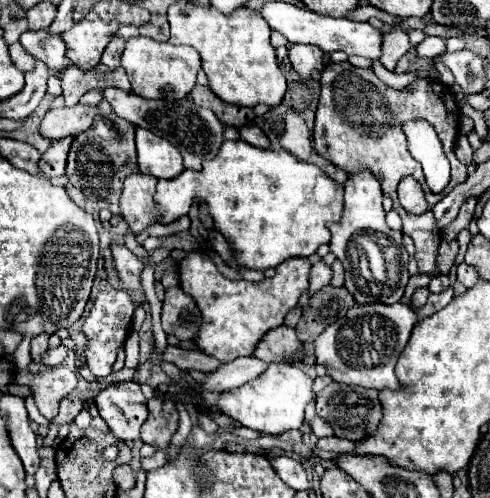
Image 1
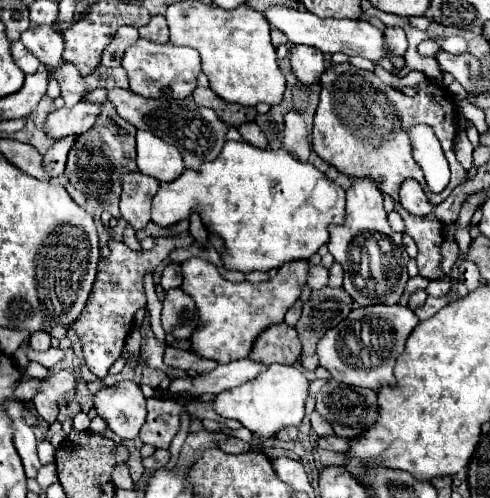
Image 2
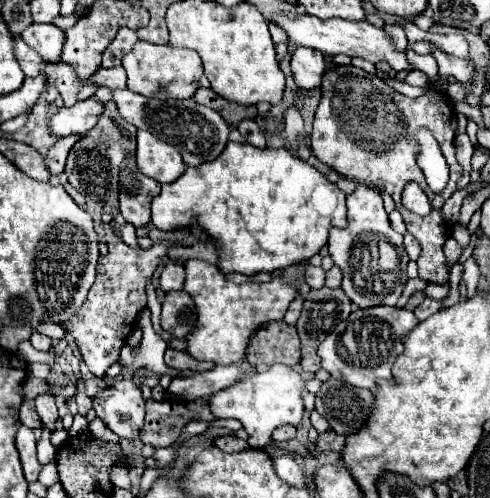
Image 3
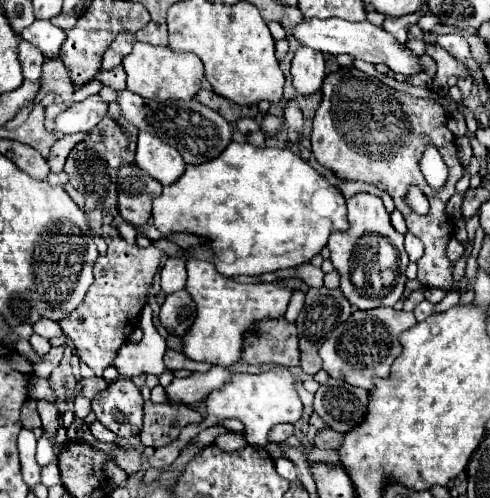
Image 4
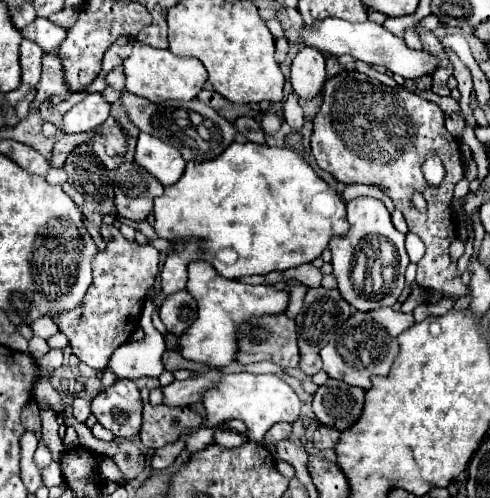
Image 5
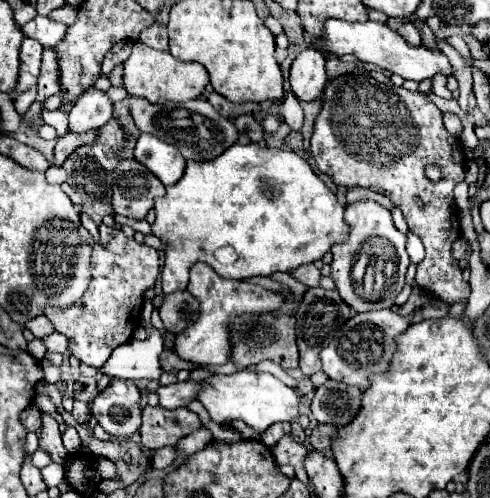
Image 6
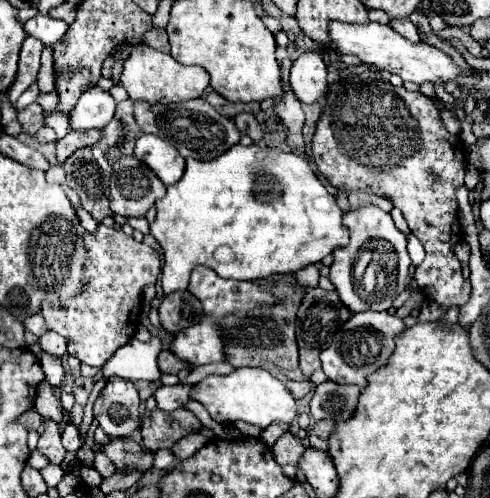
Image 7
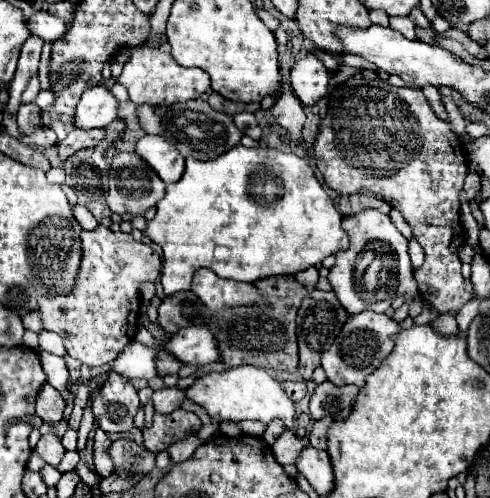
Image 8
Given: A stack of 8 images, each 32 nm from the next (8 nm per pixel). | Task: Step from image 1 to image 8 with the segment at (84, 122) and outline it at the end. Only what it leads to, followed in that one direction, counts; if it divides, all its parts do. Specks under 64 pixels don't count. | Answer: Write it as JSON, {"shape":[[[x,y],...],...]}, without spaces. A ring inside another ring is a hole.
{"shape":[[[94,86],[88,88],[74,114],[74,128],[106,128],[118,114],[118,102],[116,98],[104,88],[104,86]]]}

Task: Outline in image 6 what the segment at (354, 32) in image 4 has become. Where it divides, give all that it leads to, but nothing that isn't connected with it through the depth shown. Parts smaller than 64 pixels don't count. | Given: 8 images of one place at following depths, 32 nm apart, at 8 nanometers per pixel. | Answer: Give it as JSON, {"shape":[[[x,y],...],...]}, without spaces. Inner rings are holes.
{"shape":[[[330,18],[330,20],[326,20],[320,36],[312,36],[308,32],[304,32],[304,36],[322,52],[336,54],[336,56],[352,54],[360,62],[376,64],[382,70],[390,70],[392,74],[402,76],[404,80],[420,82],[424,78],[432,78],[438,72],[442,72],[446,76],[452,74],[452,66],[450,66],[448,58],[442,52],[434,52],[434,50],[428,50],[424,46],[412,48],[412,46],[408,46],[408,42],[400,34],[392,32],[388,26],[378,24],[378,22],[370,22],[368,20],[368,22],[362,22],[362,24],[352,24],[352,22]]]}

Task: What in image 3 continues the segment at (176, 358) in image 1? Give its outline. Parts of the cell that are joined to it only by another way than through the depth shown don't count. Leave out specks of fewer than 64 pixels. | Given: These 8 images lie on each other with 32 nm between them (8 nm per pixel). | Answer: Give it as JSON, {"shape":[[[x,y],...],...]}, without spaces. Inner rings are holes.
{"shape":[[[168,348],[166,354],[164,354],[164,362],[170,366],[170,368],[176,368],[176,370],[194,370],[194,372],[206,372],[210,368],[214,368],[216,364],[212,362],[204,362],[204,360],[196,360],[192,356],[188,356],[188,352],[178,352],[174,348]]]}

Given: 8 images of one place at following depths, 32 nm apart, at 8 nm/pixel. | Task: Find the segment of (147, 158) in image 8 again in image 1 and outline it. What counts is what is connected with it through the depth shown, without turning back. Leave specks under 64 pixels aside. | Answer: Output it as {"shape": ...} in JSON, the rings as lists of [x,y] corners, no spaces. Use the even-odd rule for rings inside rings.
{"shape":[[[136,128],[138,168],[142,174],[156,178],[174,178],[184,170],[180,152],[168,144],[168,140],[156,136],[150,130]]]}

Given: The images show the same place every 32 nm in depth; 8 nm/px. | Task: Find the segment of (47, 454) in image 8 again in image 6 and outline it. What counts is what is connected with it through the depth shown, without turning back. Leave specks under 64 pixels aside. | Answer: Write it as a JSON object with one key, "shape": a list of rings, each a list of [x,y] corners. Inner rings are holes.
{"shape":[[[42,414],[42,432],[40,432],[40,448],[44,448],[52,462],[62,462],[66,458],[66,448],[62,446],[58,422],[50,414]]]}

